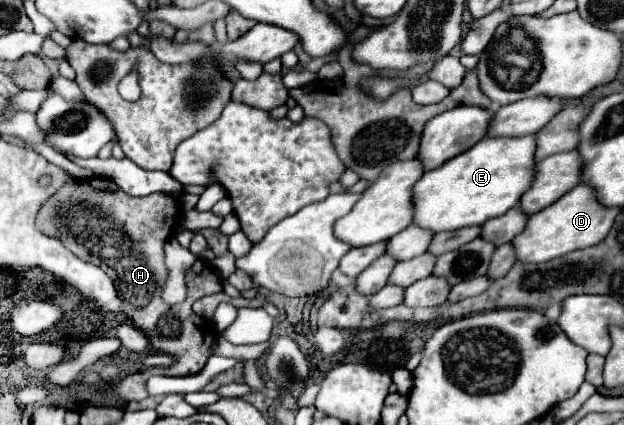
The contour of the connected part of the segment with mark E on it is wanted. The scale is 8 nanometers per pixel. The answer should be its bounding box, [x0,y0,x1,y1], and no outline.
[412,135,534,233]

